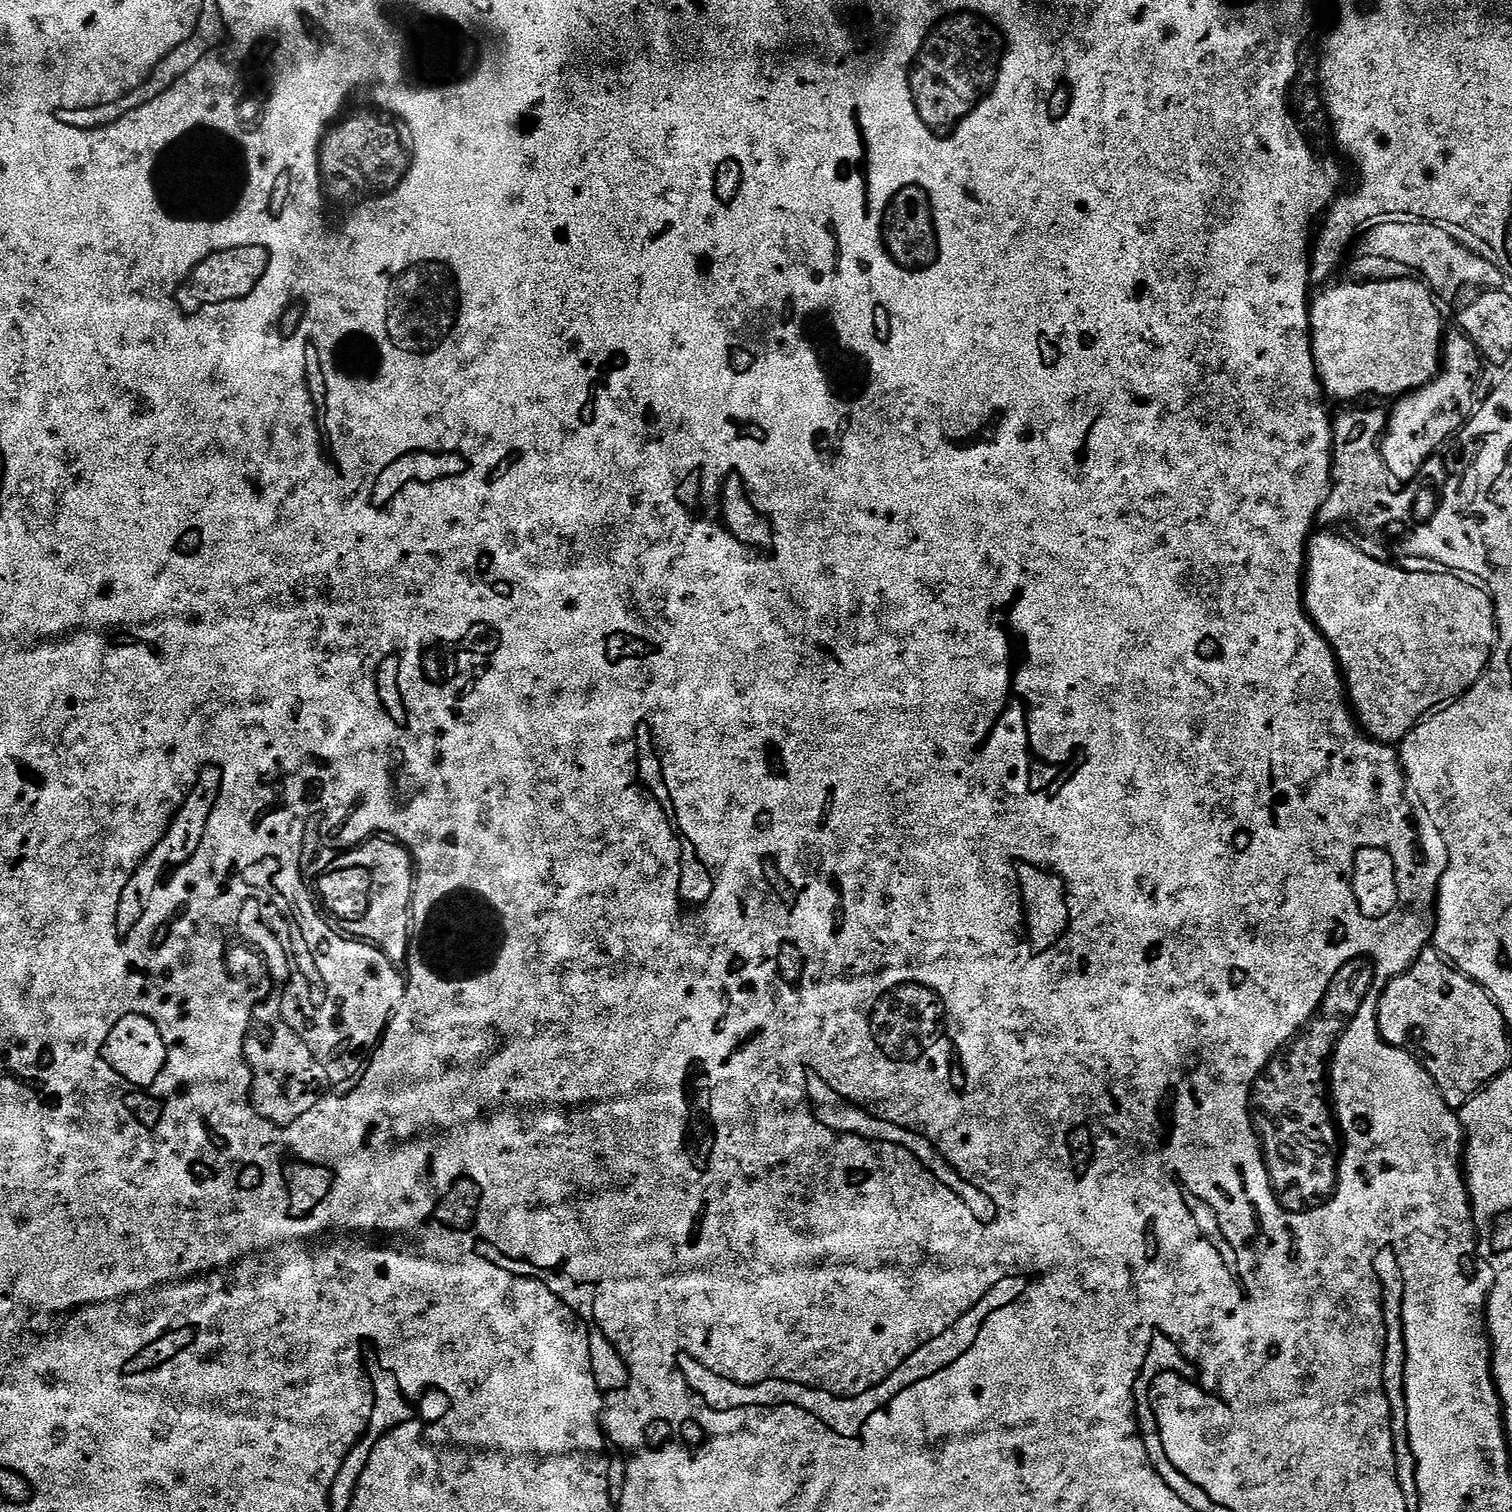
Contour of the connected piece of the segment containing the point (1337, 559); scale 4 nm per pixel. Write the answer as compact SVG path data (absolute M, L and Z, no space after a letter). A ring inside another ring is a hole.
M1388 486L1390 496L1386 496L1386 498L1390 498L1390 502L1393 504L1388 506L1382 502L1382 508L1386 508L1386 514L1377 518L1365 517L1364 524L1352 519L1326 520L1323 512L1320 511L1316 519L1318 529L1309 537L1306 553L1306 579L1303 583L1304 607L1308 617L1312 619L1316 629L1328 640L1337 661L1352 660L1354 667L1368 668L1367 735L1371 736L1373 740L1377 740L1379 744L1393 746L1399 745L1400 741L1405 740L1422 721L1428 719L1437 710L1451 704L1452 701L1465 696L1476 685L1478 678L1482 678L1482 674L1488 669L1488 661L1492 658L1492 651L1496 649L1498 635L1496 604L1492 601L1492 592L1486 586L1486 582L1482 582L1482 578L1478 578L1478 574L1469 574L1469 568L1452 567L1452 560L1448 560L1448 556L1438 556L1442 560L1436 560L1436 556L1424 556L1424 552L1416 552L1416 540L1424 540L1424 536L1420 536L1420 532L1428 532L1428 528L1432 528L1432 516L1440 516L1441 490L1438 486L1428 487L1430 490L1422 486L1414 488L1416 487L1401 490Z

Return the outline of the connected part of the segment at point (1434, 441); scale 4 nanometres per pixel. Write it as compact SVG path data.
M1455 330L1454 333L1451 331L1445 337L1442 352L1443 360L1439 375L1426 386L1399 397L1393 403L1395 406L1390 410L1388 426L1381 438L1381 446L1386 450L1390 468L1394 470L1394 474L1398 474L1398 480L1407 484L1413 483L1418 478L1414 470L1422 470L1426 466L1428 458L1432 454L1434 456L1467 423L1476 408L1476 386L1480 378L1482 364L1484 365L1477 345L1466 334Z

